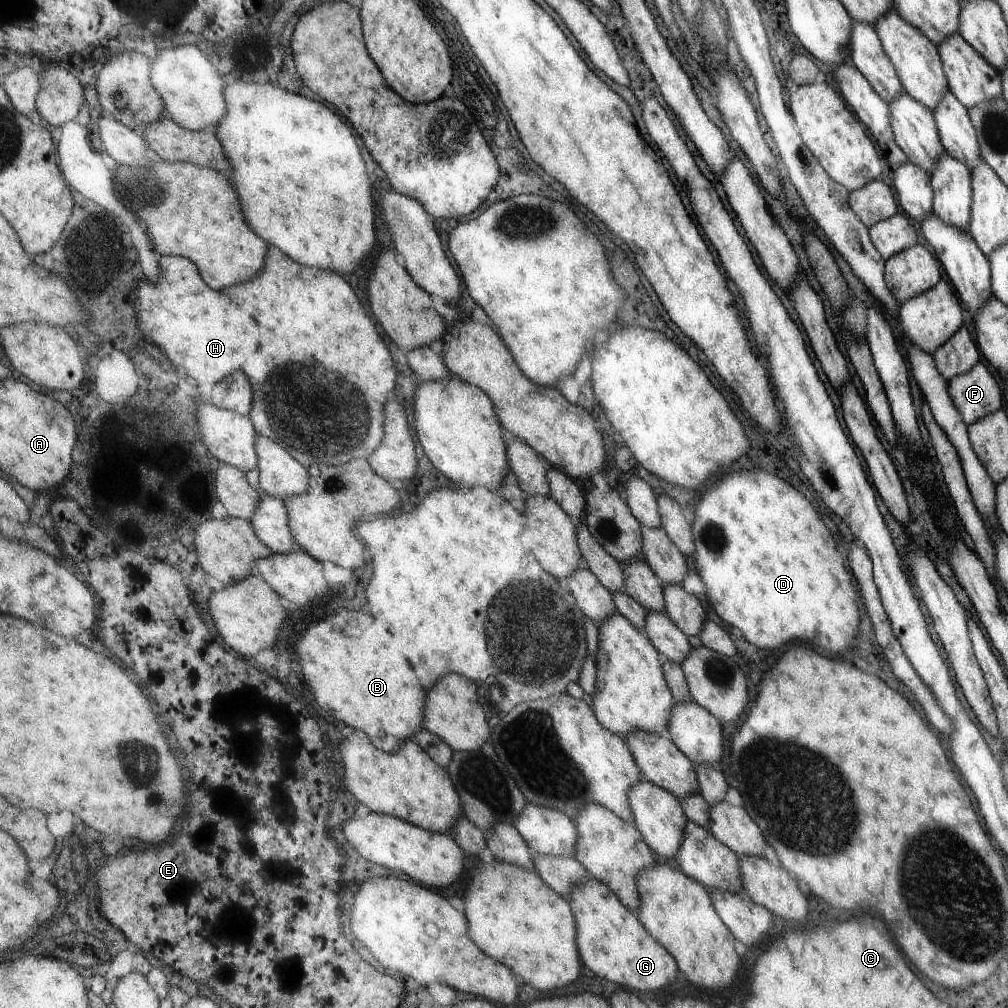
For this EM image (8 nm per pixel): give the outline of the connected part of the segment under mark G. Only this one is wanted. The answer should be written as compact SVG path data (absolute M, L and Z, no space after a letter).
M591 878L579 883L567 899L575 916L578 956L595 976L631 992L651 992L675 978L673 958L602 882Z

